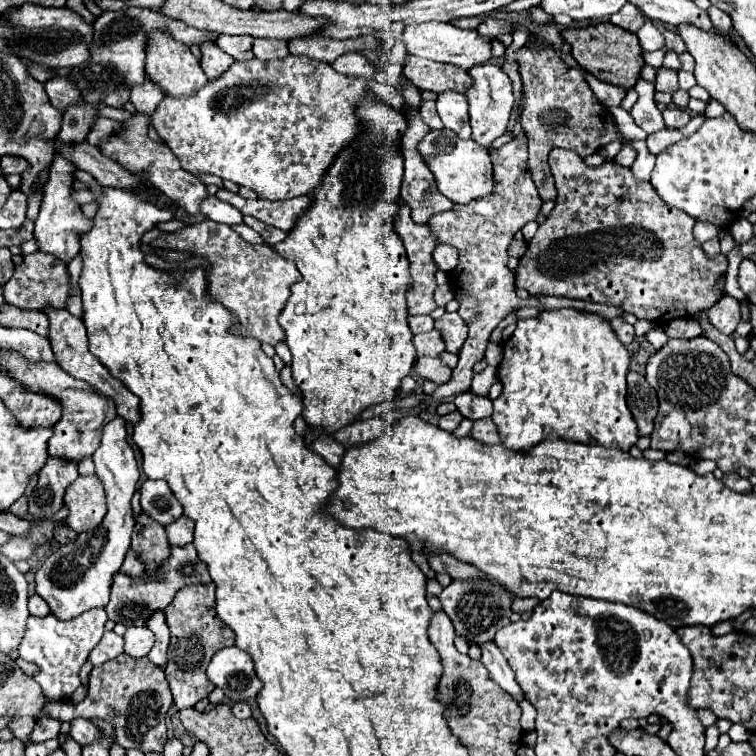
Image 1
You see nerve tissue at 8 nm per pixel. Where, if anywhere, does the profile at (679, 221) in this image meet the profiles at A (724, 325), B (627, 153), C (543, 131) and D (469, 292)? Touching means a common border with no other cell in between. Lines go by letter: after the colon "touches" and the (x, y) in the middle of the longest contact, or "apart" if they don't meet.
A: touches (716, 302)
B: touches (620, 164)
C: touches (550, 168)
D: touches (515, 279)

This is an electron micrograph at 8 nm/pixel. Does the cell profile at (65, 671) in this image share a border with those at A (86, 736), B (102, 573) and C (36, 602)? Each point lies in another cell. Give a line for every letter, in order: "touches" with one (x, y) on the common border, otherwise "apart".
A: apart
B: touches (75, 615)
C: touches (39, 616)

